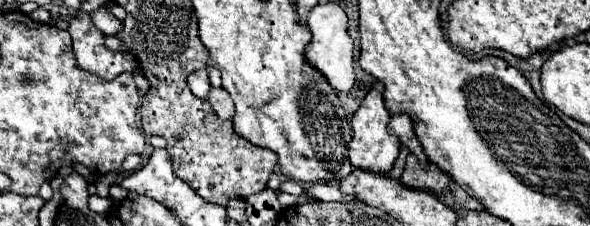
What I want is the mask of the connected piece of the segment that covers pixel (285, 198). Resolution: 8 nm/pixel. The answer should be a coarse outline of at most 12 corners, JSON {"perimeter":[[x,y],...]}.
{"perimeter":[[304,192],[300,196],[279,193],[278,200],[284,209],[318,201]]}

